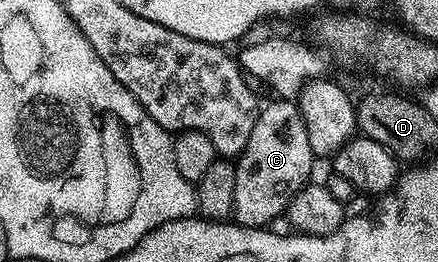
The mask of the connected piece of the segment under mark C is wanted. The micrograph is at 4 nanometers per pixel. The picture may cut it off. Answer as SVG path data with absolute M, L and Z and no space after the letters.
M278 99L261 108L258 120L252 129L252 137L248 137L248 145L234 163L236 173L236 201L233 218L244 227L269 228L274 218L280 218L289 208L290 203L311 182L310 174L314 171L316 157L312 153L312 145L308 145L308 129L304 125L304 117L297 102Z

